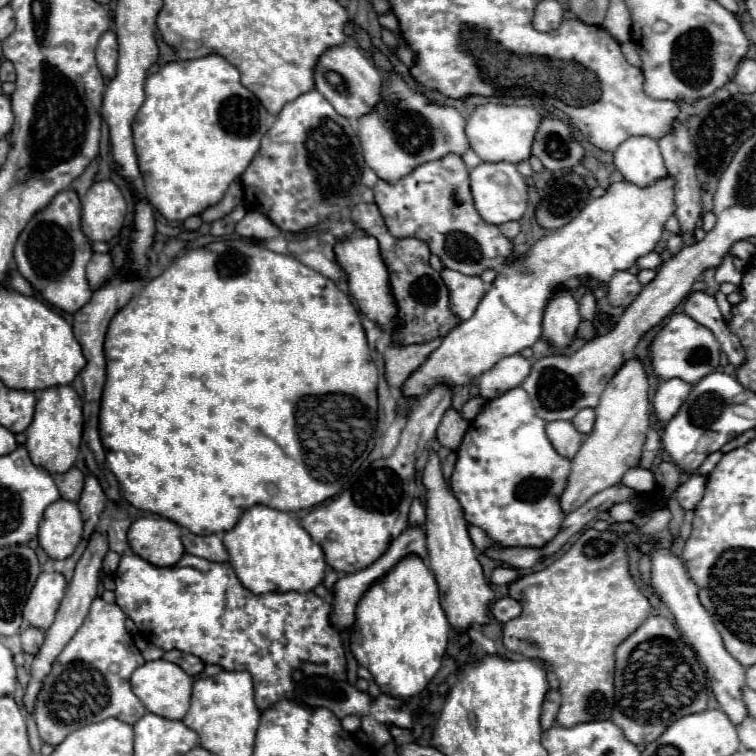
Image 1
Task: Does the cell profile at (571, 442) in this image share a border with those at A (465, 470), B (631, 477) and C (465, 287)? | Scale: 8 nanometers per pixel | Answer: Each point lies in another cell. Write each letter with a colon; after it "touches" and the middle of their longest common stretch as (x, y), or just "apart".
A: touches (553, 446)
B: apart
C: apart

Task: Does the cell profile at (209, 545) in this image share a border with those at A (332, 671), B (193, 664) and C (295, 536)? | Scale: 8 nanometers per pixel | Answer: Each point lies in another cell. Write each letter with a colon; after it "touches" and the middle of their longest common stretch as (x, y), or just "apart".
A: touches (205, 558)
B: apart
C: touches (224, 547)

